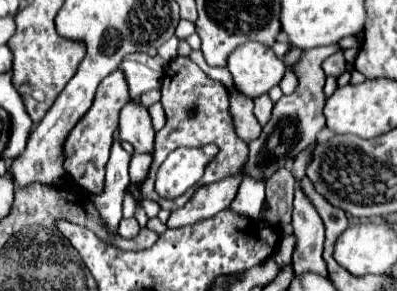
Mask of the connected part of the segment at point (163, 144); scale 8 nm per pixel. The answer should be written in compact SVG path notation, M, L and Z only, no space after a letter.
M177 56L175 60L171 60L167 64L165 76L161 80L160 102L165 108L165 114L167 114L167 124L165 124L163 130L157 132L153 164L149 168L147 180L141 186L129 186L129 192L137 200L149 198L149 200L155 200L157 204L161 204L161 208L173 212L177 208L183 208L183 204L193 196L193 190L189 188L185 194L181 194L175 200L157 198L155 174L157 174L159 166L163 164L163 160L169 156L169 152L173 152L175 148L181 148L181 146L203 146L203 144L211 144L211 142L215 142L219 146L219 154L205 168L205 174L199 180L199 186L201 186L201 184L217 182L225 176L233 176L233 172L239 172L241 164L245 164L245 160L247 160L247 144L235 134L233 118L231 118L231 112L229 112L229 92L227 92L227 88L221 82L211 80L189 56Z

